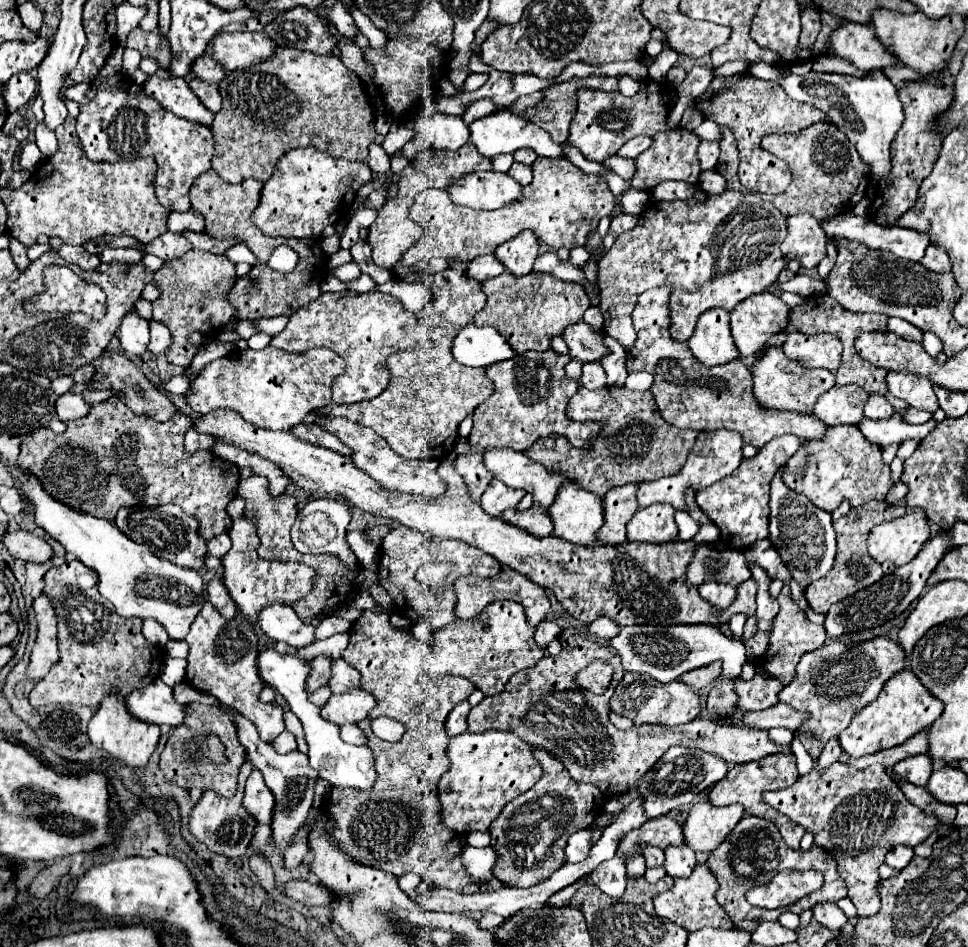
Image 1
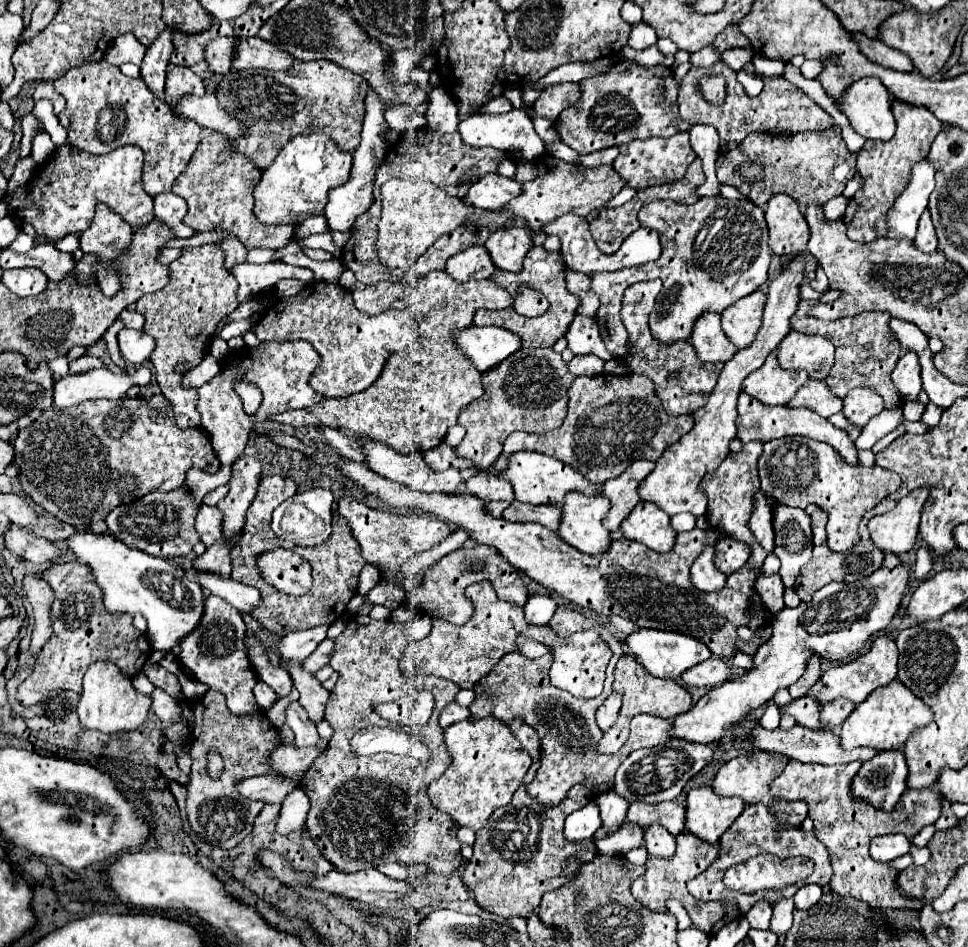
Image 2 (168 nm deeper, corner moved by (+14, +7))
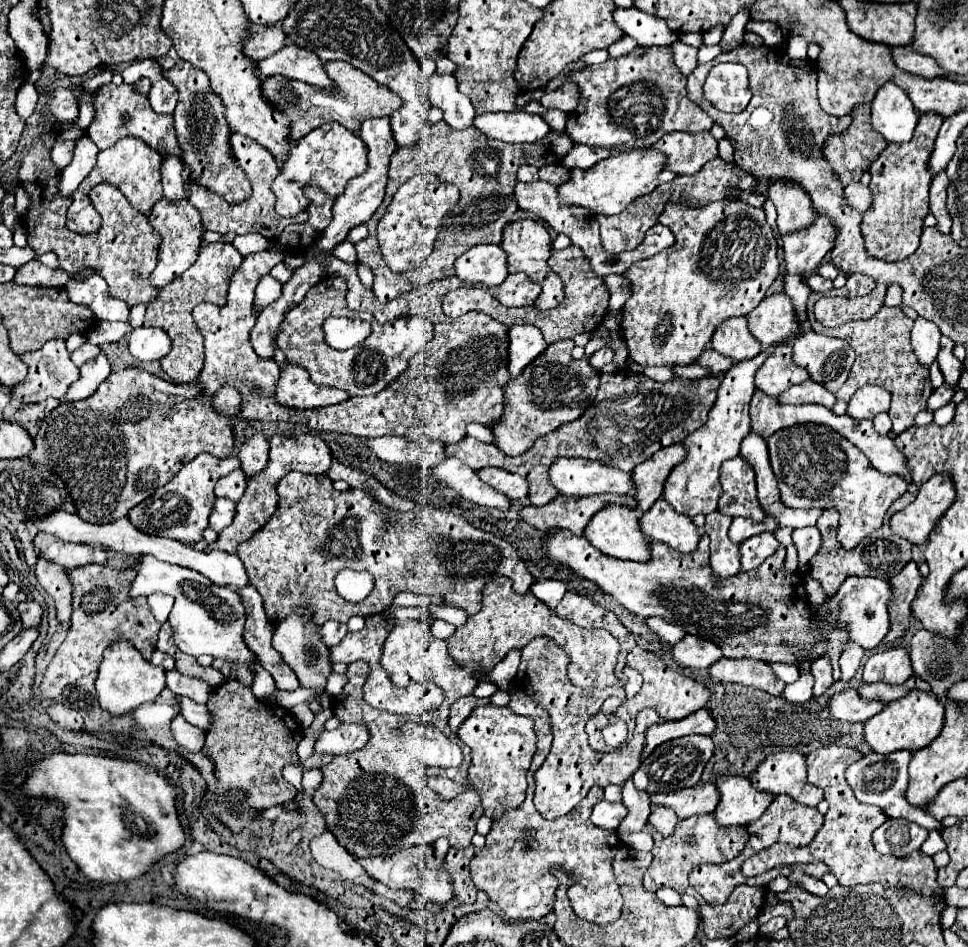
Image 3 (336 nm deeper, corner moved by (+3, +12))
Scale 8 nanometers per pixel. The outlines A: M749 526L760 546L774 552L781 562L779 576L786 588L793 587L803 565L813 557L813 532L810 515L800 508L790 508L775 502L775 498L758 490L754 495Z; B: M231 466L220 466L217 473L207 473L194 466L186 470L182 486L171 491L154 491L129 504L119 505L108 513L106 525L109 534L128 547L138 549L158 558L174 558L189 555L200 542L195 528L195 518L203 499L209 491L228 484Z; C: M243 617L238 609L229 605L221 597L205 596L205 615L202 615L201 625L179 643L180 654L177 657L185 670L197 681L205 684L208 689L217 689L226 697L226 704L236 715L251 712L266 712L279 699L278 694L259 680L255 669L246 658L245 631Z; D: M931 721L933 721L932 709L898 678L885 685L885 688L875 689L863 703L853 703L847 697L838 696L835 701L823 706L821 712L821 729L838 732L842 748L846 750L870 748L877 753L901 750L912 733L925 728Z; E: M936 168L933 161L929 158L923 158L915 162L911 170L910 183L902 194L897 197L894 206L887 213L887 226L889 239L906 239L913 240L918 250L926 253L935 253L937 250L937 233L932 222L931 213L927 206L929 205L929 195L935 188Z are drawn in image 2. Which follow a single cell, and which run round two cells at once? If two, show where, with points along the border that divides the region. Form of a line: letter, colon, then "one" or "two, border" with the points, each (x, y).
A: two, border (776, 503), (774, 505), (772, 521), (774, 531), (773, 551)
B: one
C: two, border (258, 679), (253, 686), (252, 692), (254, 702), (262, 710)
D: two, border (857, 704), (841, 723), (840, 729), (837, 731)
E: two, border (927, 208), (919, 216), (914, 239)

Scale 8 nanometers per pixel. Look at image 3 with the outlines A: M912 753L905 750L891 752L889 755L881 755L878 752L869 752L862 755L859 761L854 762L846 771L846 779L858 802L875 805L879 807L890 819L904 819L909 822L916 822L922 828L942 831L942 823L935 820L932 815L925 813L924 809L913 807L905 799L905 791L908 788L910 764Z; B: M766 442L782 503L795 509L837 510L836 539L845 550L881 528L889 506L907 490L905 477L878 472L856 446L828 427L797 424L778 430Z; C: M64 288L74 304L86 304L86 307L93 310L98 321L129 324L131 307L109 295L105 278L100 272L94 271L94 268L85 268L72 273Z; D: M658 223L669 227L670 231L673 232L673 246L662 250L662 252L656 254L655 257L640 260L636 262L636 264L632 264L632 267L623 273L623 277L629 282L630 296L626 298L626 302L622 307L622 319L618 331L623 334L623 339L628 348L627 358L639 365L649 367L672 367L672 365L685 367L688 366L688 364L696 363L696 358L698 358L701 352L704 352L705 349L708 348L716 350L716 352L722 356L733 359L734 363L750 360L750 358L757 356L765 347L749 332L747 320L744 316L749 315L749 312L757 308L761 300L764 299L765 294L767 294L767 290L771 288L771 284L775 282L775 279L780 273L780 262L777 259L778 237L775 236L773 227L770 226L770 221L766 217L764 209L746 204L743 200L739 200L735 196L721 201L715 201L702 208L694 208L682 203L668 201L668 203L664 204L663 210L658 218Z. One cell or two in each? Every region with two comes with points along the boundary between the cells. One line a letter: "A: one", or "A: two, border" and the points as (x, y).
A: one
B: one
C: one
D: two, border (743, 317), (738, 315), (727, 318), (712, 333), (709, 347)

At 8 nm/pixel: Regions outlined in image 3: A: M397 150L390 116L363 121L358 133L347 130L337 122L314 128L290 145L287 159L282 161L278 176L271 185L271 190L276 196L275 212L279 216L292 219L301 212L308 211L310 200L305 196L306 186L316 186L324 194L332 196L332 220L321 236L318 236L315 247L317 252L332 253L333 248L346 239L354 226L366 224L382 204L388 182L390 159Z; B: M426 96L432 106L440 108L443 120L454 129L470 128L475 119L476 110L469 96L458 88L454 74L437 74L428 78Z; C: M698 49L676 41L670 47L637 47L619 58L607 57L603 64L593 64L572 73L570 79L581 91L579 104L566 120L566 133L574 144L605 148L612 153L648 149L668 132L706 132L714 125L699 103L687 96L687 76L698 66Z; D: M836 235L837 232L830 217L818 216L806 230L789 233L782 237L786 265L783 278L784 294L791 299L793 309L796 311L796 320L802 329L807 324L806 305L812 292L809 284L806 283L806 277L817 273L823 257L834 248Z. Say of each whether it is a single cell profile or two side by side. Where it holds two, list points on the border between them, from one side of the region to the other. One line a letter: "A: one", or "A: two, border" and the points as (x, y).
A: two, border (358, 133), (367, 149), (366, 168), (333, 198)
B: one
C: two, border (670, 47), (672, 62), (685, 77)
D: one

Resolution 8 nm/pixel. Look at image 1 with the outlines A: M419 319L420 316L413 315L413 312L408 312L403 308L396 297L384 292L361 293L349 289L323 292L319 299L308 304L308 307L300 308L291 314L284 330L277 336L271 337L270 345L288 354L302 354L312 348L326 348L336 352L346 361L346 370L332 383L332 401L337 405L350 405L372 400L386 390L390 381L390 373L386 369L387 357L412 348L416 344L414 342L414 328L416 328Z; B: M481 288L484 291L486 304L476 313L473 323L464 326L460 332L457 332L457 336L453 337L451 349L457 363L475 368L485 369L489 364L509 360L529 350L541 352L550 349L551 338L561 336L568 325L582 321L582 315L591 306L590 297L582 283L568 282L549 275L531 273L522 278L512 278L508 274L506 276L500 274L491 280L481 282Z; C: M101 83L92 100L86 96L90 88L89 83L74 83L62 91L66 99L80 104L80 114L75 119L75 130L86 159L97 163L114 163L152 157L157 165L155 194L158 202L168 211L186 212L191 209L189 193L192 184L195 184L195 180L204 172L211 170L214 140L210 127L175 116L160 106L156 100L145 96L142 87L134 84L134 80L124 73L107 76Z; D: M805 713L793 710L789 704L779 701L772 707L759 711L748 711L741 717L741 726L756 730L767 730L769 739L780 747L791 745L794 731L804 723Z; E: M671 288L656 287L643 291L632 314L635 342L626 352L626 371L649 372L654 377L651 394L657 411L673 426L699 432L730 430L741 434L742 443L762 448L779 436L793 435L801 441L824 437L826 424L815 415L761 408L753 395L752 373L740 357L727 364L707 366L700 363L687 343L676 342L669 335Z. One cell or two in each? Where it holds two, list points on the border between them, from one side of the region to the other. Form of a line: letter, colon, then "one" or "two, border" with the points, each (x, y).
A: one
B: two, border (473, 323), (479, 326), (492, 326), (516, 354)
C: one
D: two, border (767, 730), (774, 726), (780, 726), (793, 732)
E: one

